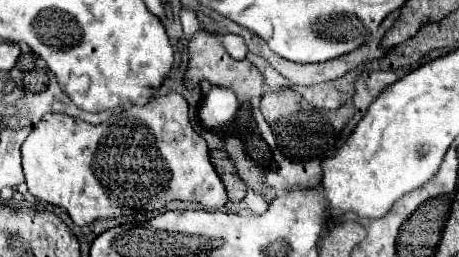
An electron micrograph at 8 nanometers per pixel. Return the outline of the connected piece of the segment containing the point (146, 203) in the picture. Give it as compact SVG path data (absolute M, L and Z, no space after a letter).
M177 93L155 97L141 107L135 105L131 111L117 113L101 125L91 125L65 113L47 113L35 131L25 139L21 155L29 191L45 203L63 207L77 225L155 211L175 199L195 201L205 209L217 209L227 203L225 187L209 161L209 147L191 127L189 105Z

